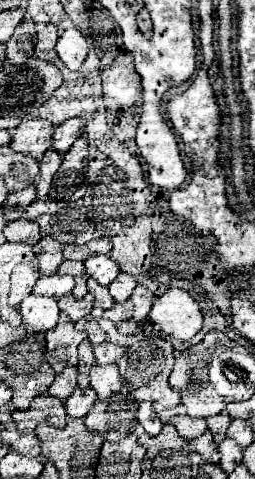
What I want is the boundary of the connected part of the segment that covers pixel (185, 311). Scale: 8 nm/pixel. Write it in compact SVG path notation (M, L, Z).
M170 288L158 296L152 304L148 320L160 326L160 330L176 340L192 340L202 328L202 314L194 298L180 288Z

